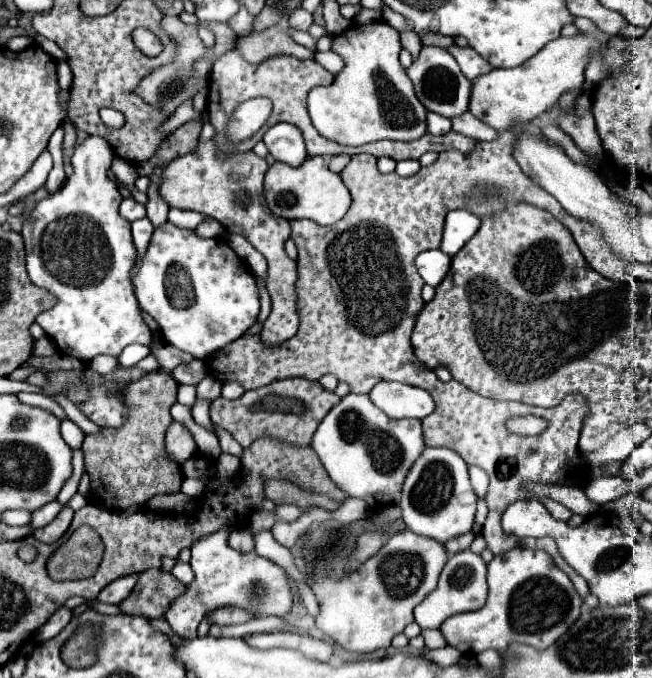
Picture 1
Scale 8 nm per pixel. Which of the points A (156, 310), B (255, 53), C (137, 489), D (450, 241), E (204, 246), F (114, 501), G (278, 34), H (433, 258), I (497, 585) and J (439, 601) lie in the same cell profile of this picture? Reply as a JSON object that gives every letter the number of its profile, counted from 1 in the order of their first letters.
{"A":1,"B":2,"C":3,"D":4,"E":1,"F":3,"G":2,"H":5,"I":6,"J":7}

